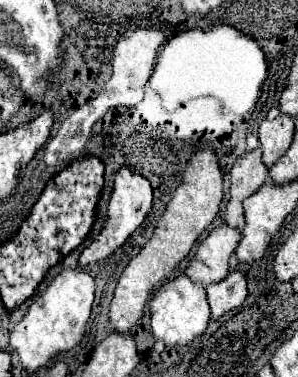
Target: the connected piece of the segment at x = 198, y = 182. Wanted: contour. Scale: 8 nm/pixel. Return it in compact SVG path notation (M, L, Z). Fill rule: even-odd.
M203 145L189 159L183 173L183 181L175 189L163 215L159 217L151 239L129 261L129 265L125 267L125 271L117 281L115 295L111 301L111 311L109 311L109 319L115 331L119 333L133 331L133 327L143 315L151 289L157 287L161 281L167 281L173 275L179 261L183 261L183 257L189 255L193 243L199 239L199 235L209 227L209 223L219 213L221 199L223 199L223 179L221 179L217 155L211 145Z

